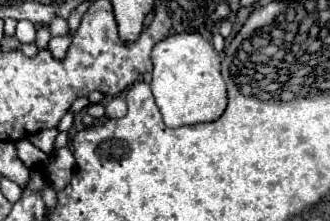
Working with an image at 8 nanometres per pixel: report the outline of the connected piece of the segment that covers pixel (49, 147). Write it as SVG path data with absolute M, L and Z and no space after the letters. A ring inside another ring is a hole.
M51 128L51 130L41 130L37 134L33 134L29 140L39 148L43 150L45 154L51 154L53 152L53 144L55 144L55 136L59 134L57 128Z

